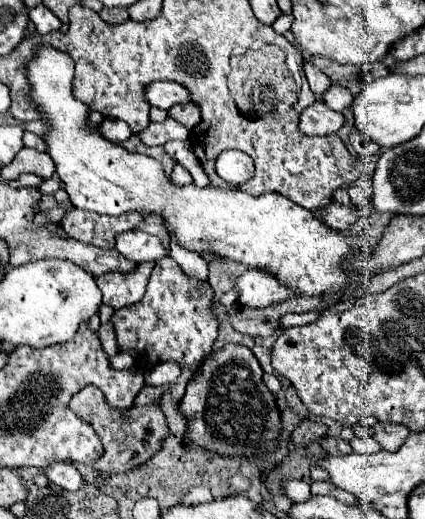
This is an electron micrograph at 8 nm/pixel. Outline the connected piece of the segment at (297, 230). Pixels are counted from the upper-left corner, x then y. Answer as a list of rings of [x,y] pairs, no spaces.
[[[40,47],[38,57],[28,63],[28,81],[32,85],[32,99],[38,105],[40,111],[44,111],[44,121],[52,125],[50,133],[44,137],[48,145],[48,155],[56,163],[56,171],[60,179],[66,185],[68,197],[76,209],[104,213],[104,215],[122,215],[126,211],[146,211],[146,213],[160,213],[166,221],[168,229],[174,229],[180,245],[184,245],[190,251],[196,253],[216,253],[226,259],[242,261],[246,265],[254,265],[260,269],[266,269],[274,273],[282,283],[296,289],[302,295],[324,295],[328,291],[344,291],[348,287],[358,289],[364,293],[366,281],[372,275],[370,271],[364,271],[364,275],[350,273],[346,275],[342,271],[342,261],[350,259],[356,251],[372,251],[372,245],[368,243],[366,235],[342,235],[338,231],[332,231],[324,221],[316,219],[312,211],[294,205],[288,197],[282,197],[278,193],[264,193],[260,197],[252,197],[242,191],[230,191],[230,189],[218,189],[218,187],[196,187],[194,183],[188,187],[176,187],[168,177],[164,177],[160,161],[130,153],[124,147],[106,141],[96,129],[88,131],[88,107],[74,99],[72,95],[72,75],[74,75],[74,61],[66,53],[58,53],[52,47]]]

